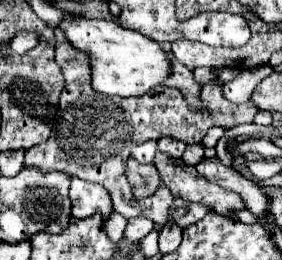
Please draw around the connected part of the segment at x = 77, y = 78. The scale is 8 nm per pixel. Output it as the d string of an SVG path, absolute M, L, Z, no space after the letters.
M55 26L55 34L57 34L57 54L55 60L61 66L63 74L65 74L65 88L61 92L61 100L59 100L59 116L53 122L53 134L49 136L49 142L43 142L41 146L33 146L33 150L25 150L25 166L33 168L37 166L39 170L45 172L65 172L71 176L79 176L87 182L99 182L107 188L111 200L113 200L113 208L123 214L125 218L135 218L135 216L143 216L143 204L139 204L131 192L131 186L125 178L125 160L131 154L131 148L137 146L143 140L149 138L161 138L161 136L171 136L177 138L185 144L197 144L203 140L203 136L207 134L207 130L211 126L223 126L223 128L231 128L231 126L239 126L243 122L253 122L255 114L259 112L257 106L253 106L253 102L243 102L243 104L233 104L223 96L223 82L213 78L211 82L207 82L203 86L203 110L195 112L191 110L181 92L169 86L157 86L153 92L147 92L145 96L139 98L117 98L117 96L107 96L107 94L97 94L91 86L91 74L89 74L89 58L85 58L85 54L81 54L81 50L73 50L73 46L69 46L65 42L65 32L57 30Z

